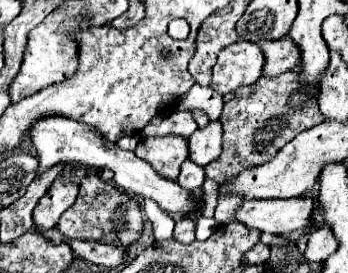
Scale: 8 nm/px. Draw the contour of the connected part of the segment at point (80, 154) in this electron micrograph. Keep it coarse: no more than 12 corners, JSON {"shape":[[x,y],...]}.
{"shape":[[60,114],[32,124],[40,170],[110,168],[122,190],[168,214],[200,216],[192,190],[156,174],[96,128]]}

